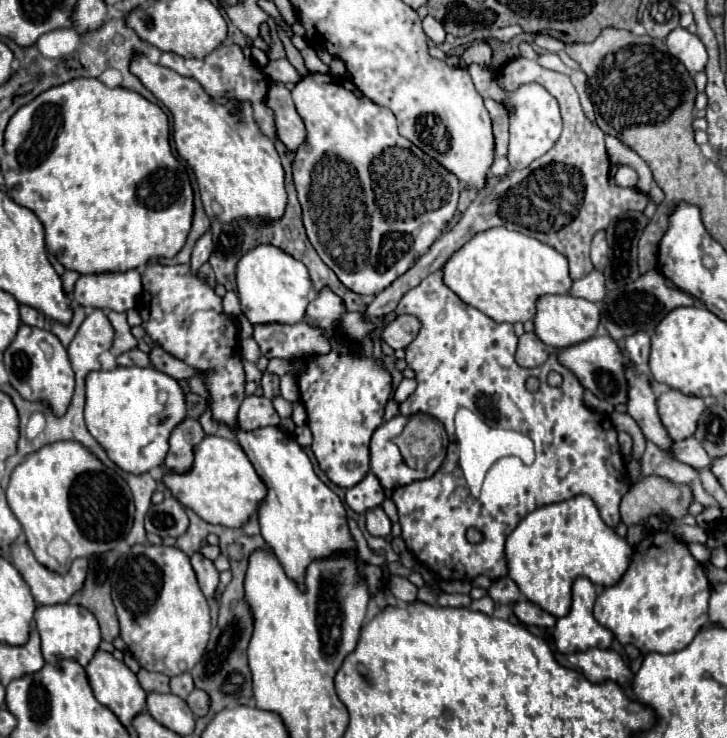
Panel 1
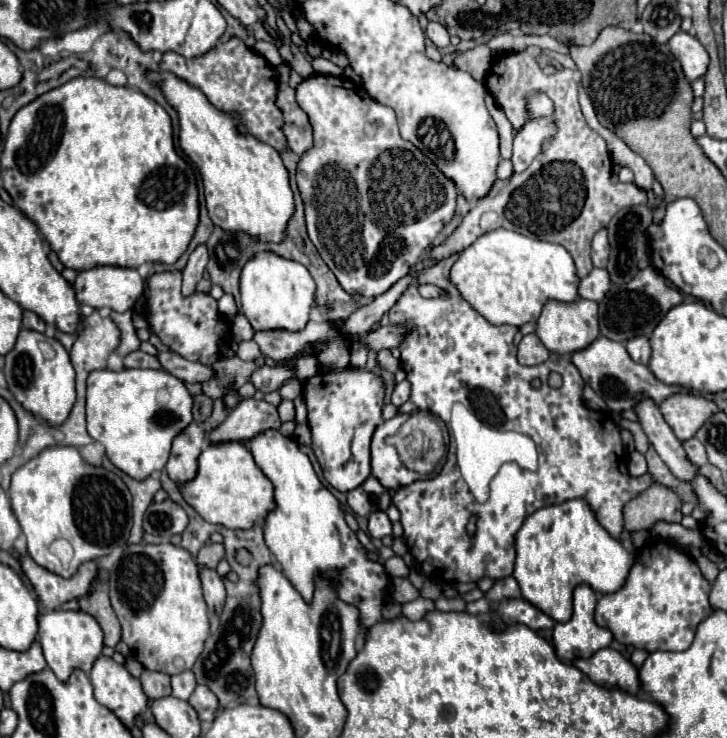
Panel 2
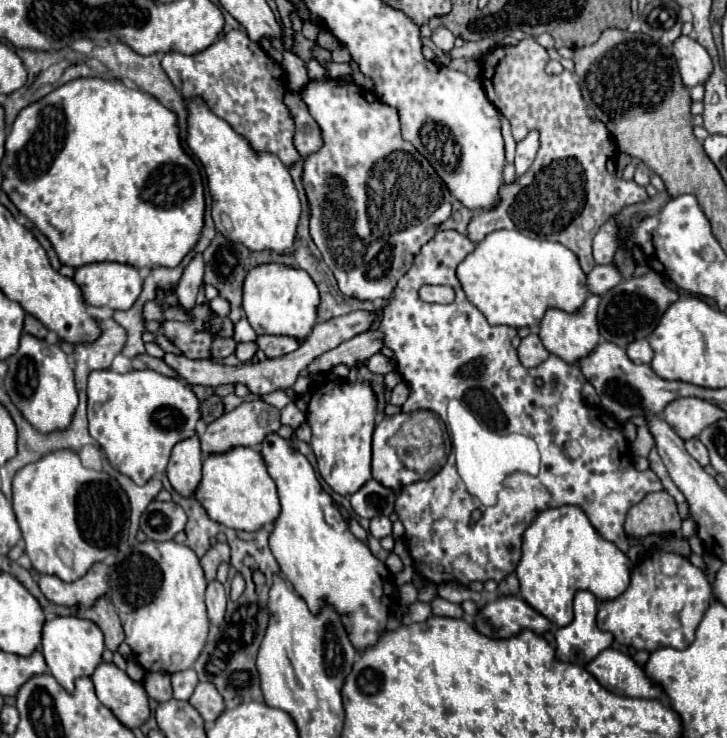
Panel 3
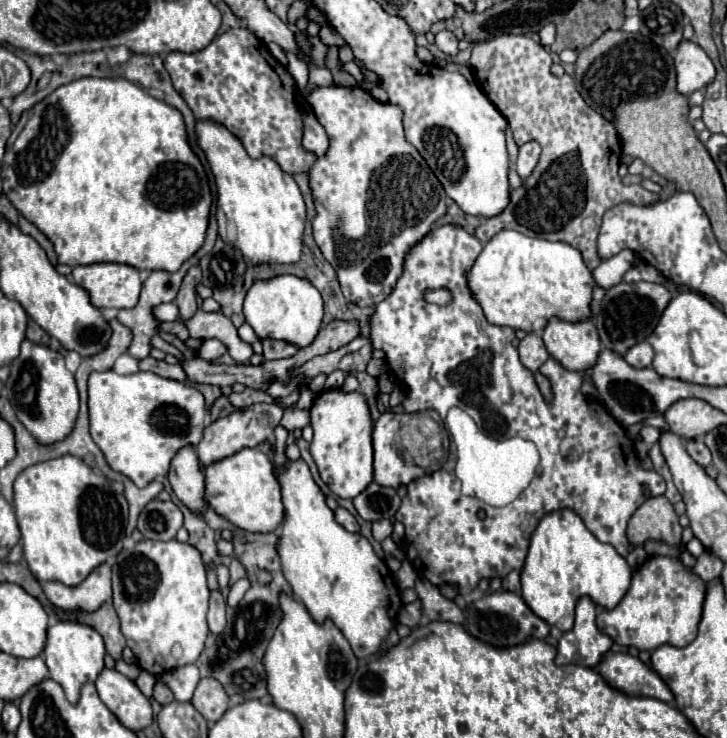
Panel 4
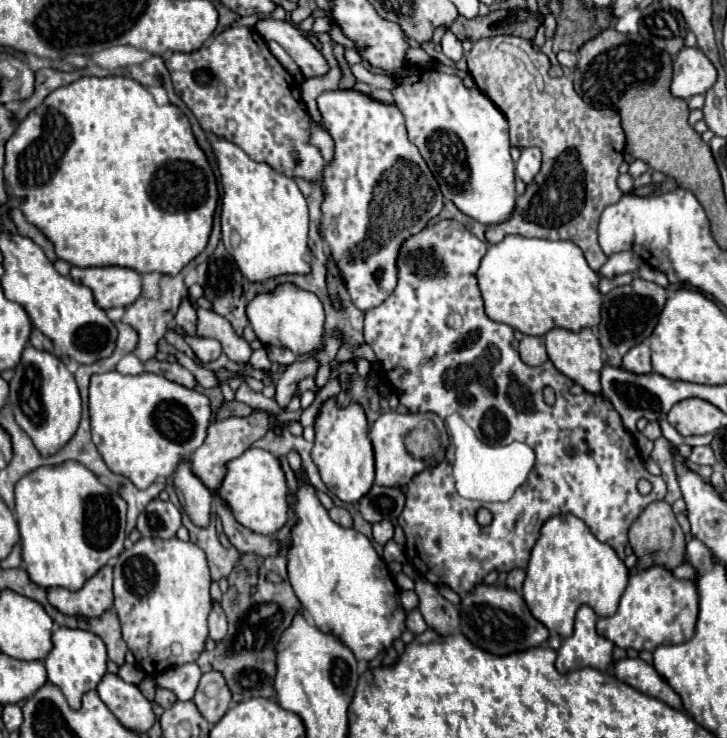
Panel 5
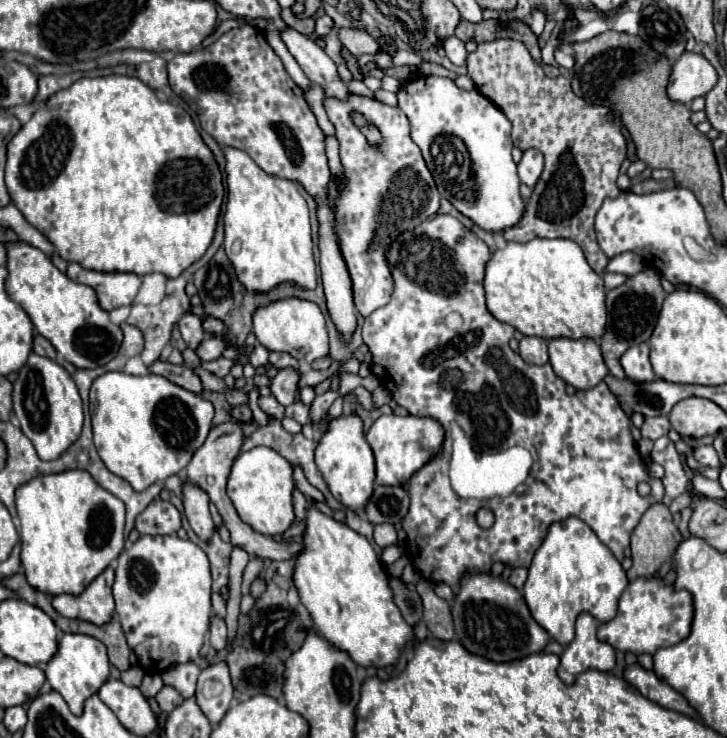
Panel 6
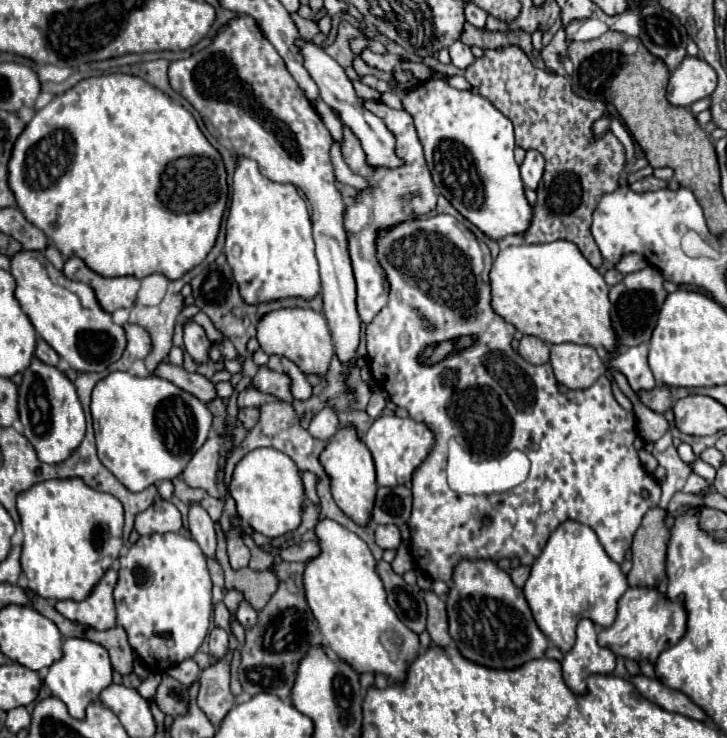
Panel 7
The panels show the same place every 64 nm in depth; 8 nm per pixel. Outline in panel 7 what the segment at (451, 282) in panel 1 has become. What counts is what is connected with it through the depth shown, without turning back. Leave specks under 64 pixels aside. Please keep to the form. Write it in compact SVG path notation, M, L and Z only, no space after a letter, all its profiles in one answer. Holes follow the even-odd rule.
M556 240L548 244L514 244L500 250L494 266L490 270L492 284L492 308L506 322L514 324L522 334L536 336L548 344L584 344L592 348L602 348L604 352L616 350L616 334L610 326L610 302L608 284L602 274L582 256L576 244L566 240Z

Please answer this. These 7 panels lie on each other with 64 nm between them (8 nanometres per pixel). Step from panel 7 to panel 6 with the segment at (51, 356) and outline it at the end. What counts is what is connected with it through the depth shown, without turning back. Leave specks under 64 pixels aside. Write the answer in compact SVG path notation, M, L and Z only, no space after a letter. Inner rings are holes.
M40 334L34 338L34 352L40 354L40 356L46 356L46 358L50 358L50 360L56 360L56 350L54 350L54 346L52 346L44 336L40 336Z

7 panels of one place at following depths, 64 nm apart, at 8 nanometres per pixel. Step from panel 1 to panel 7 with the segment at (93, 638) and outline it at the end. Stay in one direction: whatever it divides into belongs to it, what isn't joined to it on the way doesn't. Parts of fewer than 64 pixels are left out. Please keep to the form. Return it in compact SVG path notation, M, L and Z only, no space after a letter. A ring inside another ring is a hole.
M66 638L62 644L62 652L64 652L62 660L54 662L48 668L50 672L44 678L44 684L46 684L46 688L50 688L52 696L60 698L68 706L68 712L72 718L84 720L88 704L98 702L100 692L112 684L110 658L108 658L108 652L100 644L94 644L94 642L82 640L82 638Z

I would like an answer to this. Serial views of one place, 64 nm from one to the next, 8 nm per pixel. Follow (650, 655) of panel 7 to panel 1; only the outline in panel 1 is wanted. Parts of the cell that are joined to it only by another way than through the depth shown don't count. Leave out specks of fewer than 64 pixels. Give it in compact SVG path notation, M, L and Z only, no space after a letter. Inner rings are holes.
M656 532L646 536L634 550L634 558L630 562L630 568L622 576L622 580L616 586L604 588L604 592L598 596L594 606L594 618L614 632L616 640L620 644L634 644L640 652L660 652L670 654L684 650L698 630L702 630L708 624L708 598L710 598L710 582L702 570L702 564L692 558L686 544L672 534Z

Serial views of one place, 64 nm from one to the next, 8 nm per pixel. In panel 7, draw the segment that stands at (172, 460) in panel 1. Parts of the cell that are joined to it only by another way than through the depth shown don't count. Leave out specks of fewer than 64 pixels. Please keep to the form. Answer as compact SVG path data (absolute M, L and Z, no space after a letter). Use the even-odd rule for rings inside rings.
M190 506L190 514L188 514L188 528L192 538L200 544L202 552L206 554L206 558L214 558L216 556L216 534L214 534L214 522L210 520L210 516L206 514L204 508L200 506Z

